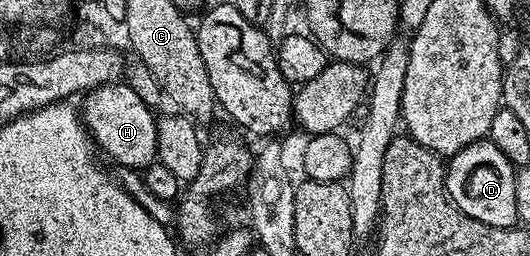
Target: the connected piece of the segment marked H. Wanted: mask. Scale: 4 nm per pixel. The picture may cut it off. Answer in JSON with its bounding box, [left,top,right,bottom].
[82,81,158,172]

